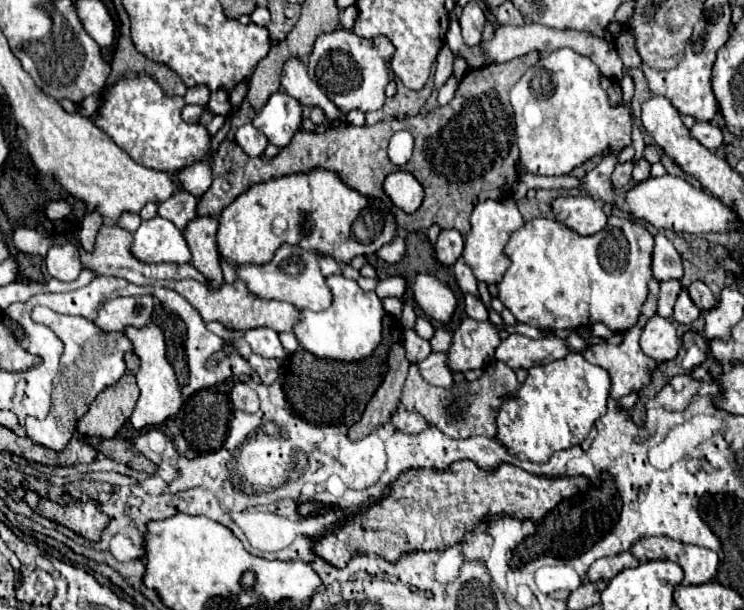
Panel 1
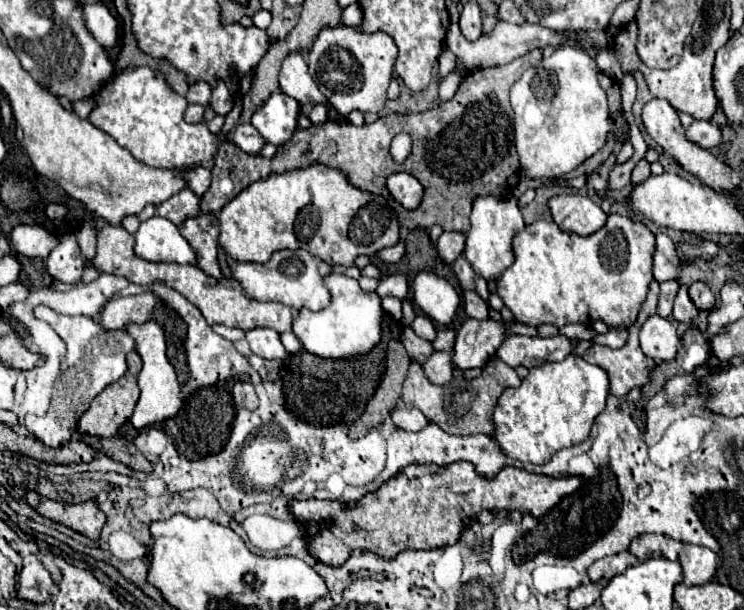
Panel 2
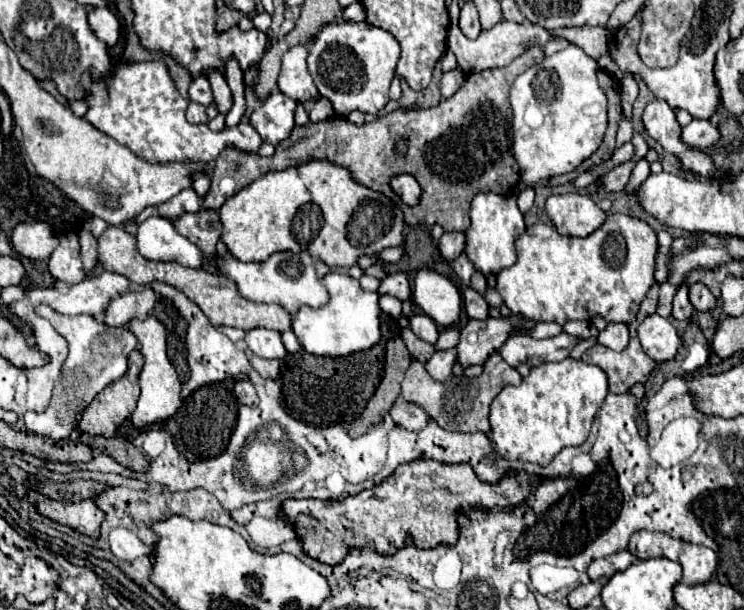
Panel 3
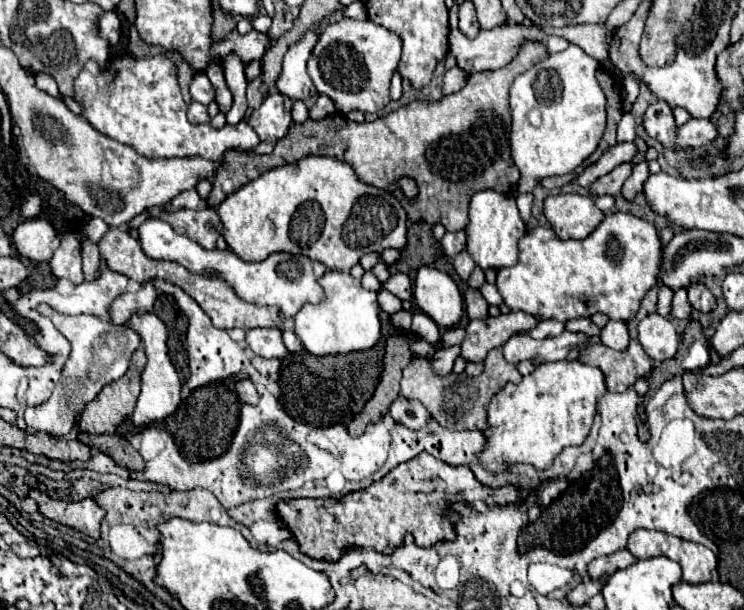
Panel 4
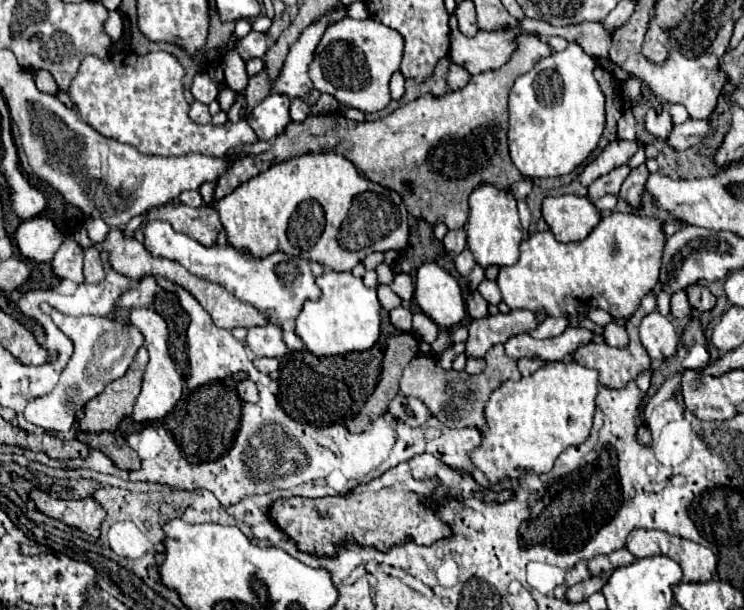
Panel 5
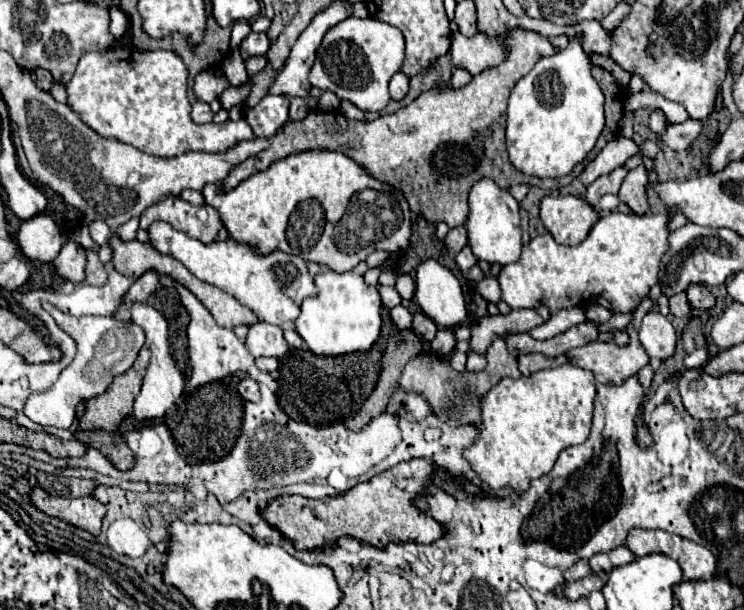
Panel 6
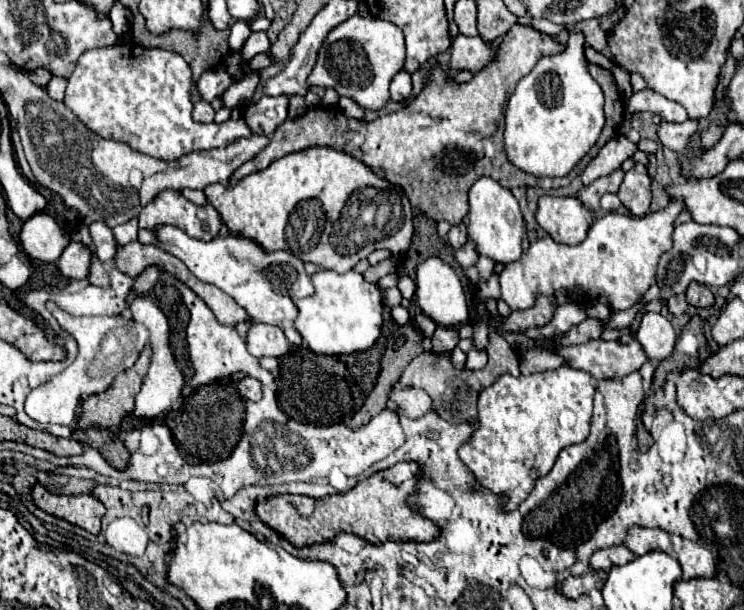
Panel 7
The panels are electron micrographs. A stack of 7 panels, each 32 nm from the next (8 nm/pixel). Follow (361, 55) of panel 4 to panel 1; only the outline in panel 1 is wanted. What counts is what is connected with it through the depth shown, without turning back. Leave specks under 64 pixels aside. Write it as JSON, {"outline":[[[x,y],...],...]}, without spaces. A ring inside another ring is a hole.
{"outline":[[[338,28],[334,32],[320,34],[312,54],[308,56],[308,74],[320,90],[334,102],[334,106],[348,114],[350,110],[374,112],[384,106],[386,84],[390,82],[390,60],[396,48],[386,36],[362,38],[352,30]]]}

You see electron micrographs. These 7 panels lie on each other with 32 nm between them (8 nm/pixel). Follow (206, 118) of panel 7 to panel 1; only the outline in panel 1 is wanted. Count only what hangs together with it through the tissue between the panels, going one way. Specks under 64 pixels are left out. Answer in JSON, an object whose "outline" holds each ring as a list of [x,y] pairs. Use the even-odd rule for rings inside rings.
{"outline":[[[186,106],[186,108],[182,110],[182,118],[184,118],[184,122],[192,122],[192,124],[196,124],[196,122],[200,120],[202,112],[204,112],[202,106]]]}

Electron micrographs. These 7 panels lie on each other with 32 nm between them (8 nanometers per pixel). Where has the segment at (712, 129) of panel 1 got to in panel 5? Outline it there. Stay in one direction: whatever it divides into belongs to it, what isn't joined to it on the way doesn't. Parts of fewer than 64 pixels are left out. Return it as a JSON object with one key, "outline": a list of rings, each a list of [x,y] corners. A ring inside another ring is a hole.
{"outline":[[[686,120],[684,124],[672,126],[668,134],[668,146],[674,150],[686,150],[690,146],[696,146],[706,134],[710,134],[710,124],[706,120]]]}

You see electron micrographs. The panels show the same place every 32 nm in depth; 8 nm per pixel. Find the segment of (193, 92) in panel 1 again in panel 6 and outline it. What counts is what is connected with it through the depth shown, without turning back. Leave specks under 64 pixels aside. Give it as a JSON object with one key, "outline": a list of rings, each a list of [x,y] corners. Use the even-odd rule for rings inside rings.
{"outline":[[[204,70],[202,74],[196,76],[194,80],[194,92],[198,96],[198,100],[204,100],[204,102],[212,102],[214,98],[218,98],[226,88],[230,86],[228,78],[222,74],[222,76],[216,76],[212,74],[210,70]]]}

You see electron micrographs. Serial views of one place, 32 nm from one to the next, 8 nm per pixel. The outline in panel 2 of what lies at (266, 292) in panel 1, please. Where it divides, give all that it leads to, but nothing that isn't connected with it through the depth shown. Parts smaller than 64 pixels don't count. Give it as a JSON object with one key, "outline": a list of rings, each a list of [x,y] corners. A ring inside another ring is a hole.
{"outline":[[[280,250],[274,252],[272,258],[266,264],[244,264],[228,260],[228,268],[234,280],[240,282],[244,294],[258,302],[280,302],[294,310],[300,310],[302,306],[320,310],[330,304],[330,292],[324,286],[322,276],[318,274],[316,258],[308,252],[292,252],[292,250]]]}

